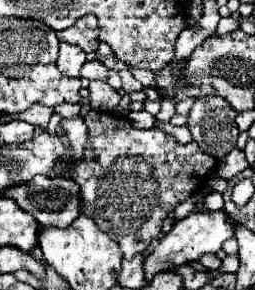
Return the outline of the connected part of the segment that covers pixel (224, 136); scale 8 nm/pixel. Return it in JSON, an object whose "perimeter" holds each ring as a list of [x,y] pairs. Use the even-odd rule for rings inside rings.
{"perimeter":[[[201,97],[189,111],[187,123],[199,147],[223,159],[237,143],[239,129],[235,125],[235,109],[221,97]]]}

